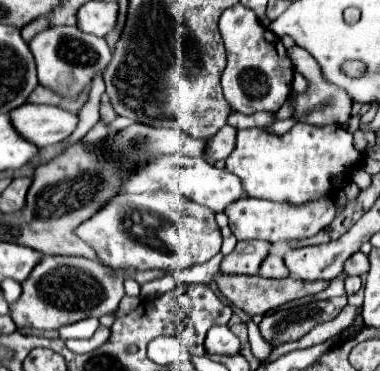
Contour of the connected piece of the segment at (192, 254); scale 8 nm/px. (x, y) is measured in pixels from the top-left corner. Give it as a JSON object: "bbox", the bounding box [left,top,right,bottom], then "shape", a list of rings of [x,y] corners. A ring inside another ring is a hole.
{"bbox":[77,192,221,270],"shape":[[[171,192],[121,194],[117,196],[117,200],[109,202],[103,210],[99,210],[97,216],[81,224],[81,228],[77,228],[77,236],[89,242],[95,248],[97,258],[111,270],[129,266],[135,266],[137,270],[149,270],[149,268],[185,270],[193,264],[207,262],[221,250],[221,228],[215,222],[215,212],[211,208],[205,208],[193,200],[187,200]]]}

